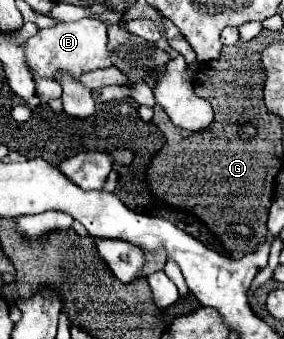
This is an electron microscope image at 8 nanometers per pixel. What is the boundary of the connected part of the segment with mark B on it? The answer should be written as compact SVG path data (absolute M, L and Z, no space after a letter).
M53 18L53 26L41 28L35 36L31 36L23 44L25 62L33 76L43 78L55 78L55 74L65 72L75 78L99 70L99 68L111 68L111 54L107 52L107 28L97 18L81 18L77 22L63 22Z

